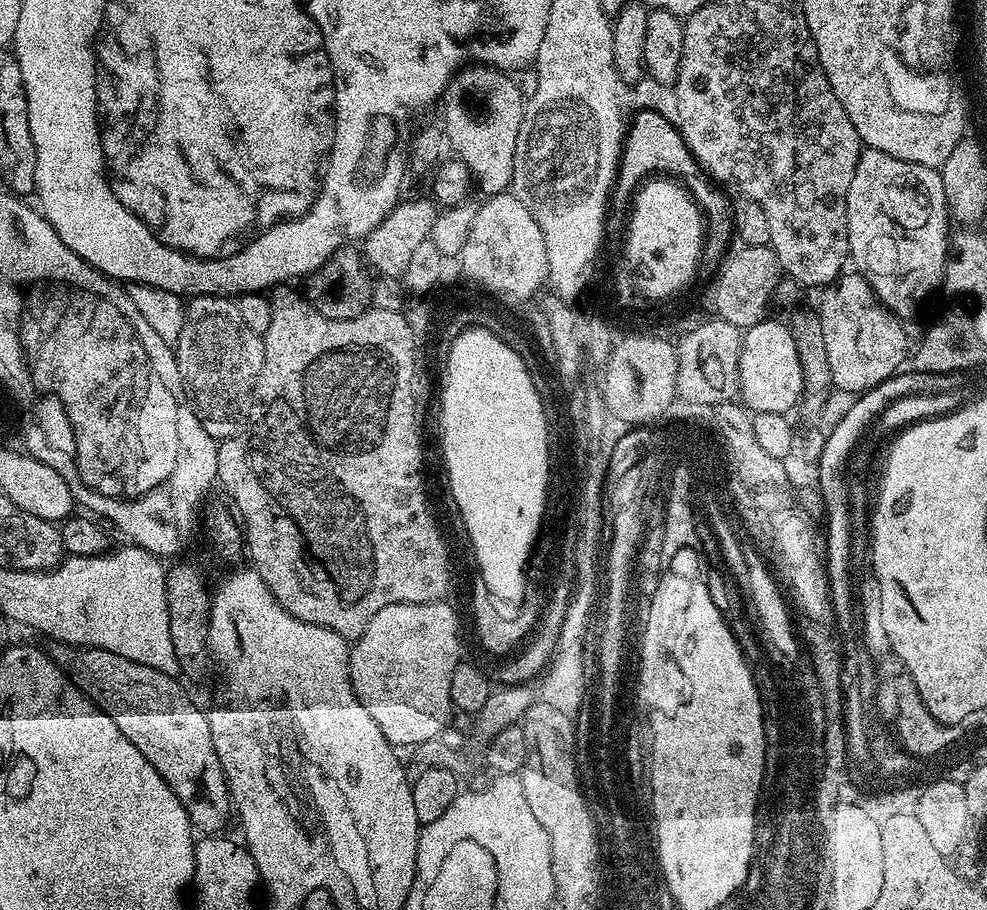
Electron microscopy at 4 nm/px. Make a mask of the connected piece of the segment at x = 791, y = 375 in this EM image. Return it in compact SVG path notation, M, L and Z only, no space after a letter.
M765 318L750 325L743 333L740 341L740 357L738 358L738 374L740 386L738 396L752 412L783 412L791 413L791 408L801 403L804 394L804 375L802 362L798 362L798 350L794 346L794 338L790 334L787 323Z

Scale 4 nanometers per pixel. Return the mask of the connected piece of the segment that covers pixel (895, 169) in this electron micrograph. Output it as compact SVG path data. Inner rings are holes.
M864 148L858 170L854 170L854 178L850 181L850 194L846 194L846 222L848 250L855 271L864 277L893 316L914 315L916 307L935 288L941 287L944 266L950 255L950 213L939 171L914 162L902 162L902 158L890 158L890 154L882 154L882 150Z

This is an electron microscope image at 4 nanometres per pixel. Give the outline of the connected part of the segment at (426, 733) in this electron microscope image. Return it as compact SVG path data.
M386 606L353 643L348 672L356 697L395 748L413 748L439 737L453 715L450 683L462 657L456 651L454 618L442 606Z

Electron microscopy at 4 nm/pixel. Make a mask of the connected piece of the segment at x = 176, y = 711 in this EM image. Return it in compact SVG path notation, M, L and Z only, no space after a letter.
M59 642L51 646L50 655L55 664L138 746L142 758L174 790L193 829L200 834L223 833L228 812L230 816L228 780L222 762L218 762L218 750L214 750L208 713L188 697L187 690L179 684L181 681L162 670L154 670L154 666L142 666L110 650Z

